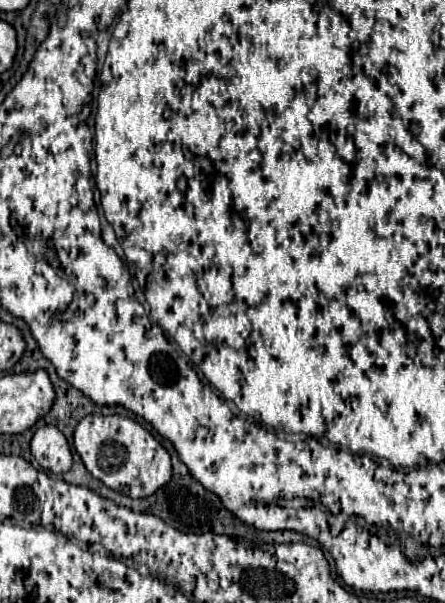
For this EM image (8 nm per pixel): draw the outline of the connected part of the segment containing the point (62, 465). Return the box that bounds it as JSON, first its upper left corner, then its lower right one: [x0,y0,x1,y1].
[31,425,73,473]

